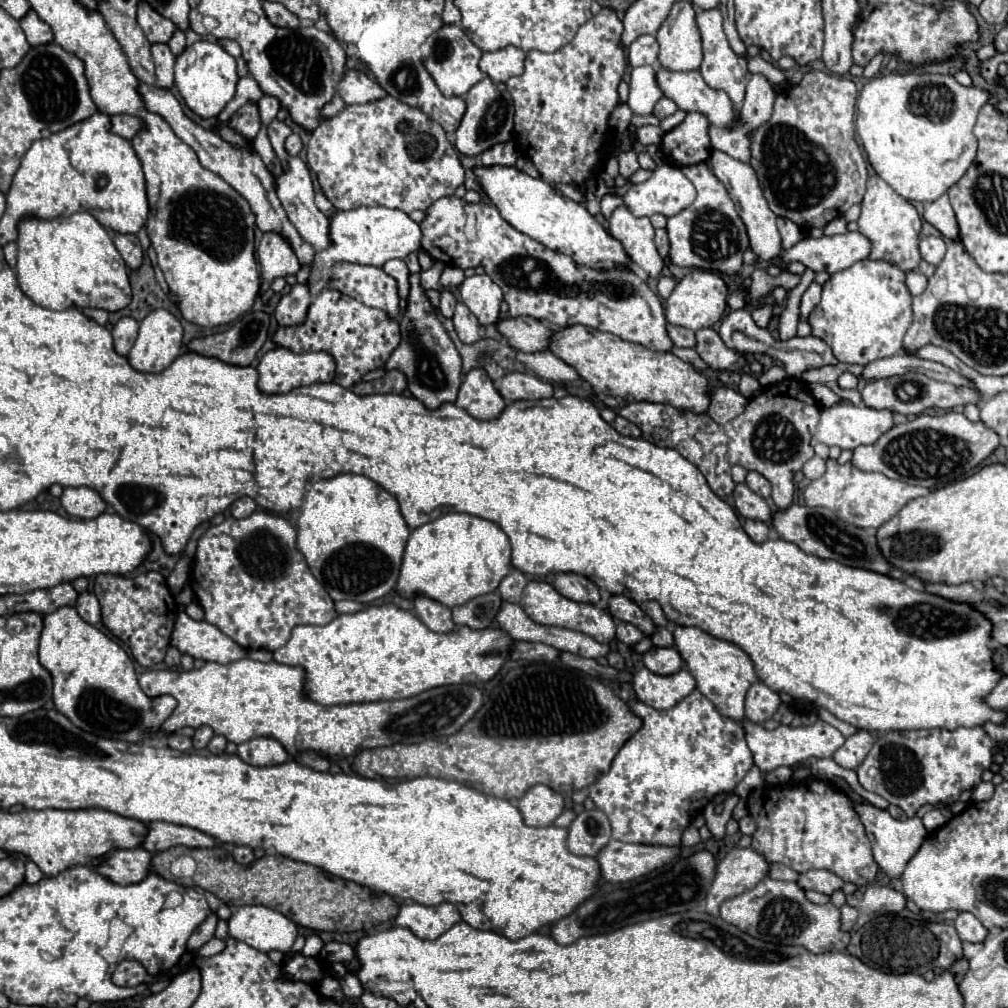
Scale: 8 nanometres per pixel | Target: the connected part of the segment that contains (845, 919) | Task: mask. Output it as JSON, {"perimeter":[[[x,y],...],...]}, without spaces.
{"perimeter":[[[842,906],[840,912],[842,912],[842,928],[844,928],[844,930],[850,930],[850,928],[856,924],[858,910],[856,910],[856,908],[850,908],[850,906]]]}

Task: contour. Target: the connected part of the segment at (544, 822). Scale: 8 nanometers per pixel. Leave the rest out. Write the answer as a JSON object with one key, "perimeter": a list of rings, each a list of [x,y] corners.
{"perimeter":[[[536,784],[518,800],[518,808],[528,826],[550,826],[564,812],[564,798],[552,788]]]}

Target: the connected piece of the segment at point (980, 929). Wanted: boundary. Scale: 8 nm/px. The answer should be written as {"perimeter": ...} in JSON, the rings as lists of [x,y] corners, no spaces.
{"perimeter":[[[960,912],[954,924],[956,924],[956,932],[958,932],[960,940],[982,942],[982,938],[986,938],[986,934],[988,934],[988,930],[980,924],[980,920],[970,912]]]}

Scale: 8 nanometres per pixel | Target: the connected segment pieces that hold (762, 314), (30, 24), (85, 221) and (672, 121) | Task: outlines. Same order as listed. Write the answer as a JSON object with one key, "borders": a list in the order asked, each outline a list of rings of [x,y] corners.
{"borders":[[[[768,296],[768,298],[764,300],[764,306],[752,312],[752,318],[754,318],[754,322],[756,322],[760,328],[768,328],[768,322],[770,322],[770,318],[772,318],[772,306],[774,306],[774,298]]],[[[30,10],[20,20],[20,26],[22,26],[22,30],[24,30],[24,34],[26,34],[26,38],[28,38],[28,42],[32,46],[52,42],[52,30],[50,30],[50,26],[46,22],[42,22],[34,10]]],[[[88,212],[60,216],[54,220],[24,218],[18,224],[16,276],[22,292],[50,310],[100,308],[118,312],[132,300],[128,268],[118,254],[112,236]]],[[[676,110],[672,116],[666,116],[666,118],[662,118],[662,120],[660,120],[660,128],[662,128],[664,132],[672,130],[674,126],[678,126],[678,124],[684,120],[684,116],[686,116],[686,112],[682,112],[682,110]]]]}

